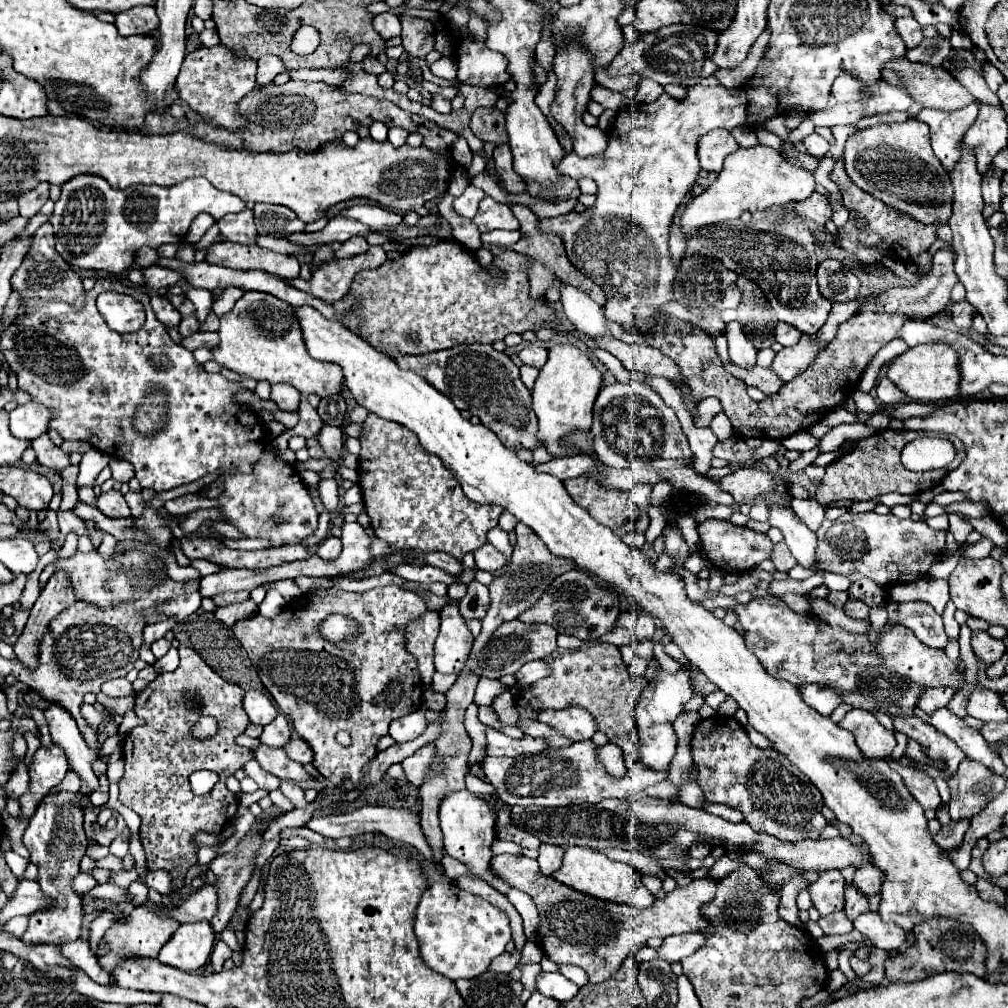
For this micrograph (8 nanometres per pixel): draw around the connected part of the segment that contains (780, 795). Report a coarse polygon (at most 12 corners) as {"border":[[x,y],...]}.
{"border":[[699,721],[707,803],[781,841],[819,839],[817,787],[739,721]]}

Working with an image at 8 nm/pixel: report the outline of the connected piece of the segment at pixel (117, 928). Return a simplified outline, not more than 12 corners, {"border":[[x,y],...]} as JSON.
{"border":[[135,907],[105,931],[99,965],[119,959],[157,957],[179,923]]}

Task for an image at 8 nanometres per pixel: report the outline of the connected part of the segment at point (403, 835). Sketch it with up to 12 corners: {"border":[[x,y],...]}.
{"border":[[359,807],[345,815],[319,815],[305,825],[325,839],[383,833],[433,853],[407,809]]}

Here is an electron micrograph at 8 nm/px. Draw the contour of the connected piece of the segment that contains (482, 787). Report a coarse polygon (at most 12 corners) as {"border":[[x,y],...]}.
{"border":[[467,777],[467,789],[475,795],[495,795],[491,783]]}

